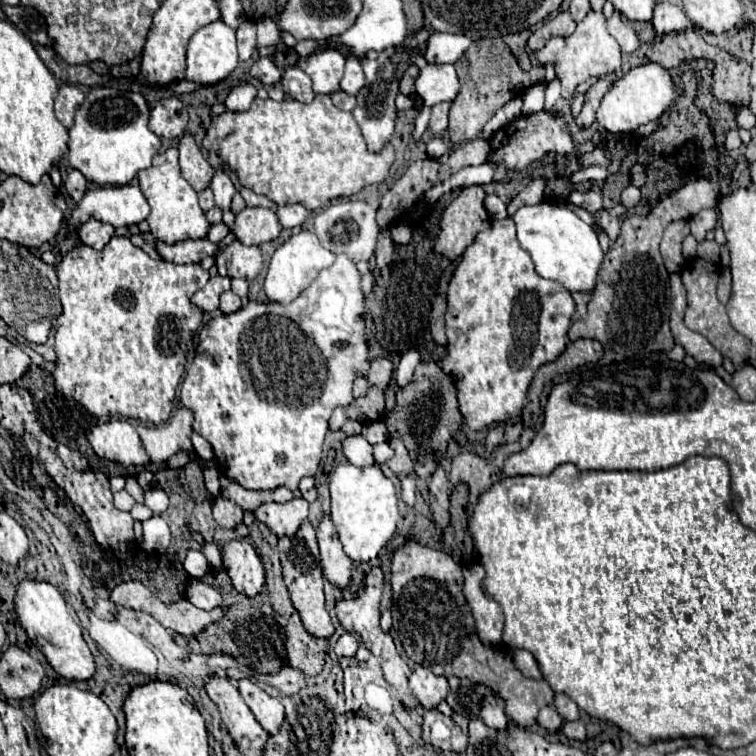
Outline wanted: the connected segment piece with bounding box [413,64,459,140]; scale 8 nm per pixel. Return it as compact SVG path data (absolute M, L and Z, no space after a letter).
M427 64L421 68L419 78L415 80L415 90L423 100L423 106L415 120L413 137L422 138L429 125L431 108L439 102L455 100L459 92L459 80L451 64Z

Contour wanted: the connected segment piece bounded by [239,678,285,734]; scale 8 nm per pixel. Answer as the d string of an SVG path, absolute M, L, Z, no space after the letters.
M241 678L239 680L239 692L245 700L245 704L251 708L251 712L255 714L257 722L269 732L269 734L275 734L285 718L285 712L283 712L283 704L269 696L265 690L261 690L257 684L253 684L251 680L247 678Z

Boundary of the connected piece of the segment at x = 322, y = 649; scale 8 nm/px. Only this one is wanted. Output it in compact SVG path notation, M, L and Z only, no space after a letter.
M297 612L291 614L285 626L286 651L288 665L303 670L307 676L321 672L325 663L328 640L311 636L299 618Z

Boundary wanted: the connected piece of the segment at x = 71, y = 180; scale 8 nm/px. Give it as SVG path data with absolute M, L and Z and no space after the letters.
M69 170L69 176L67 176L67 182L65 182L65 190L69 192L69 196L79 202L87 190L87 180L85 176L79 172L79 170Z

